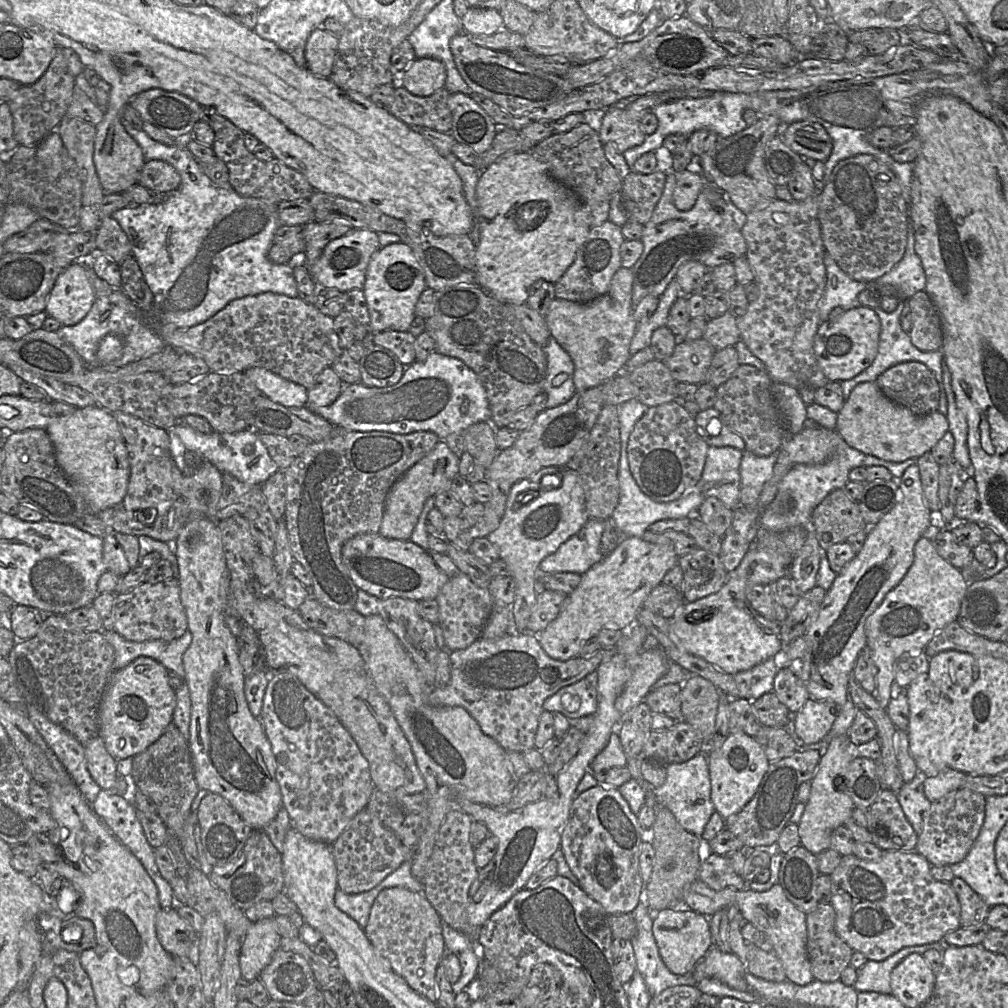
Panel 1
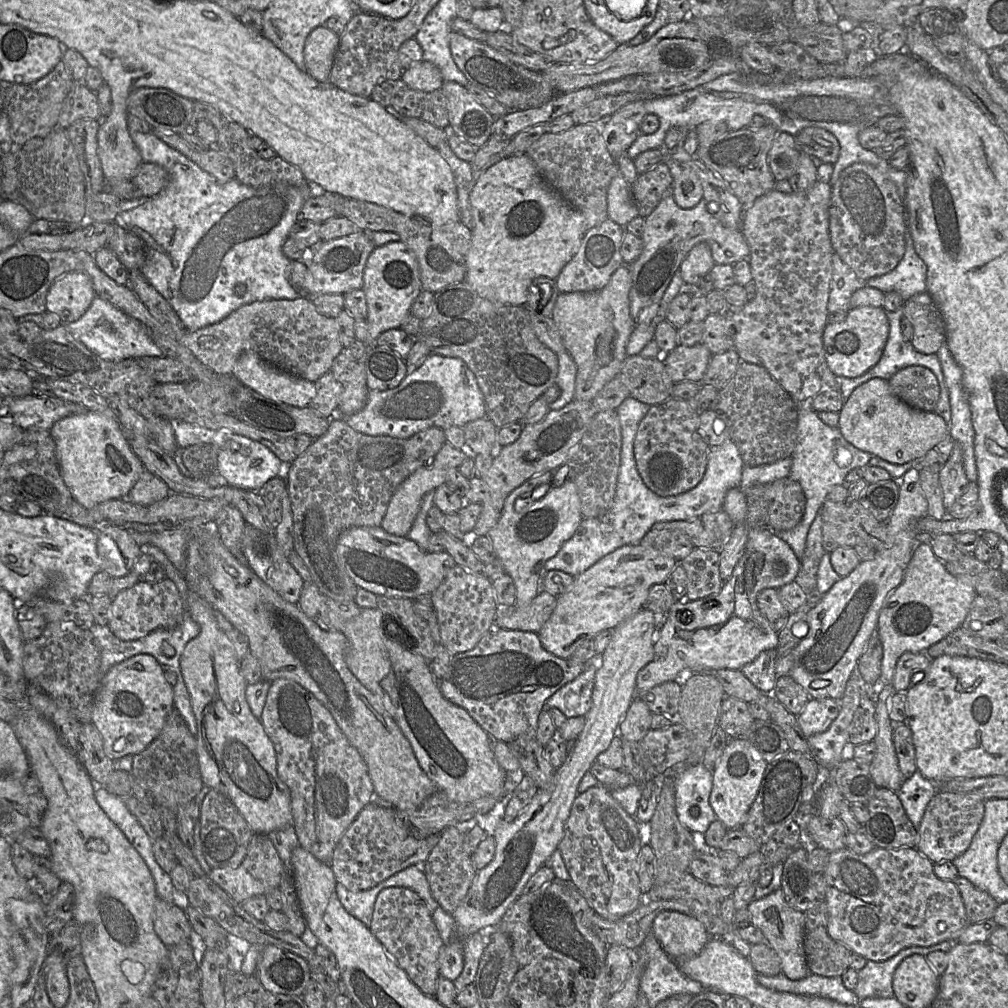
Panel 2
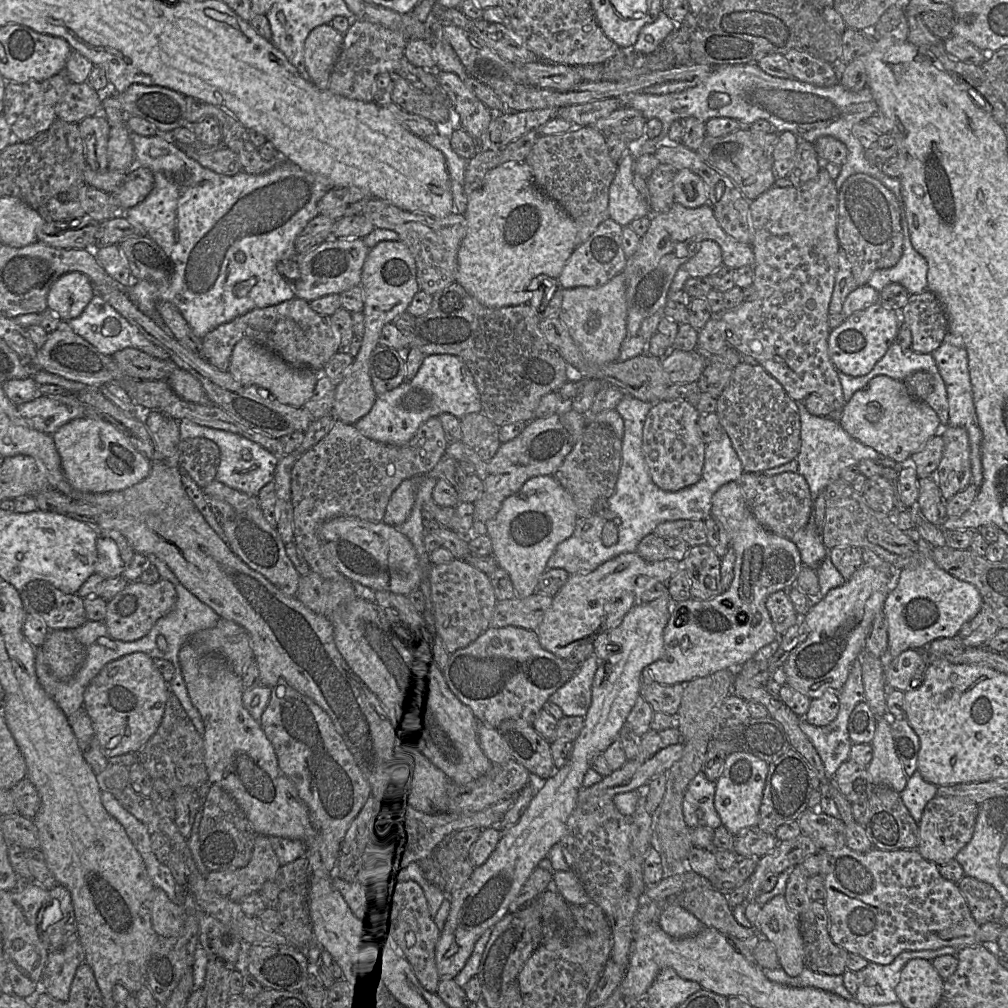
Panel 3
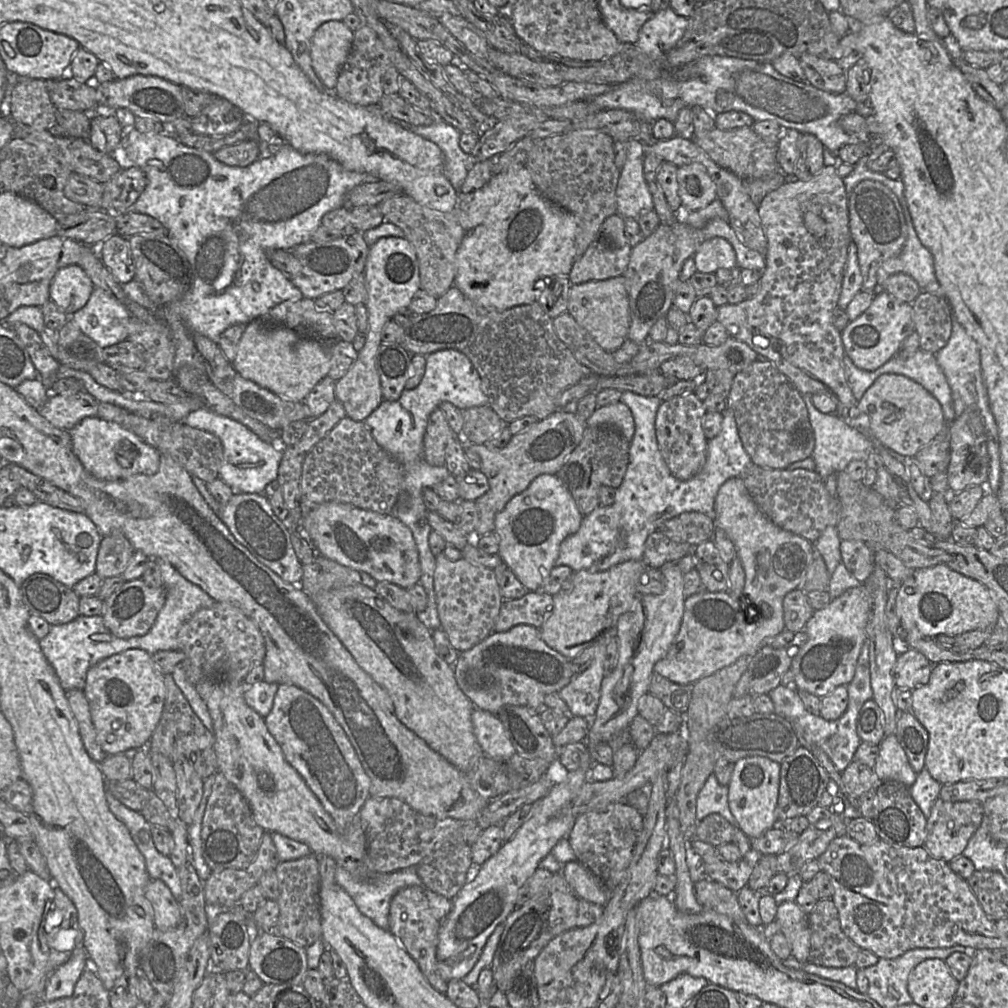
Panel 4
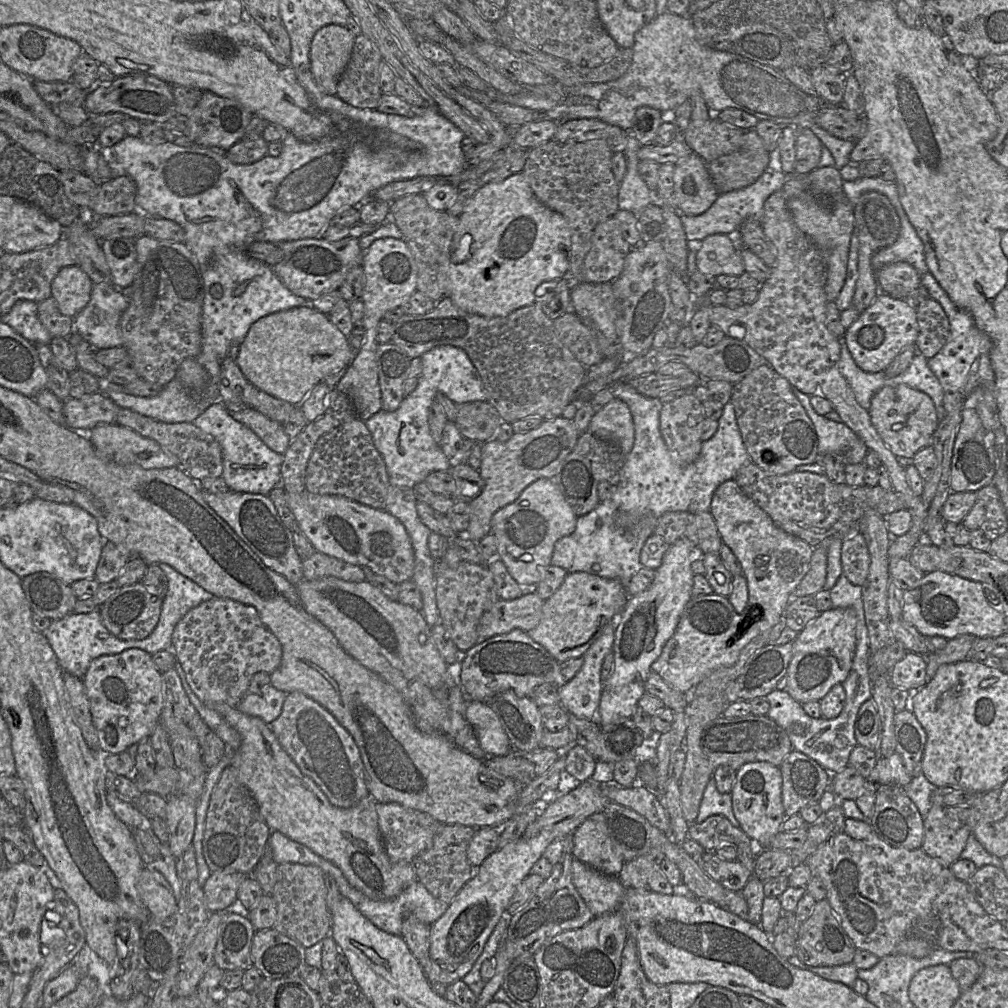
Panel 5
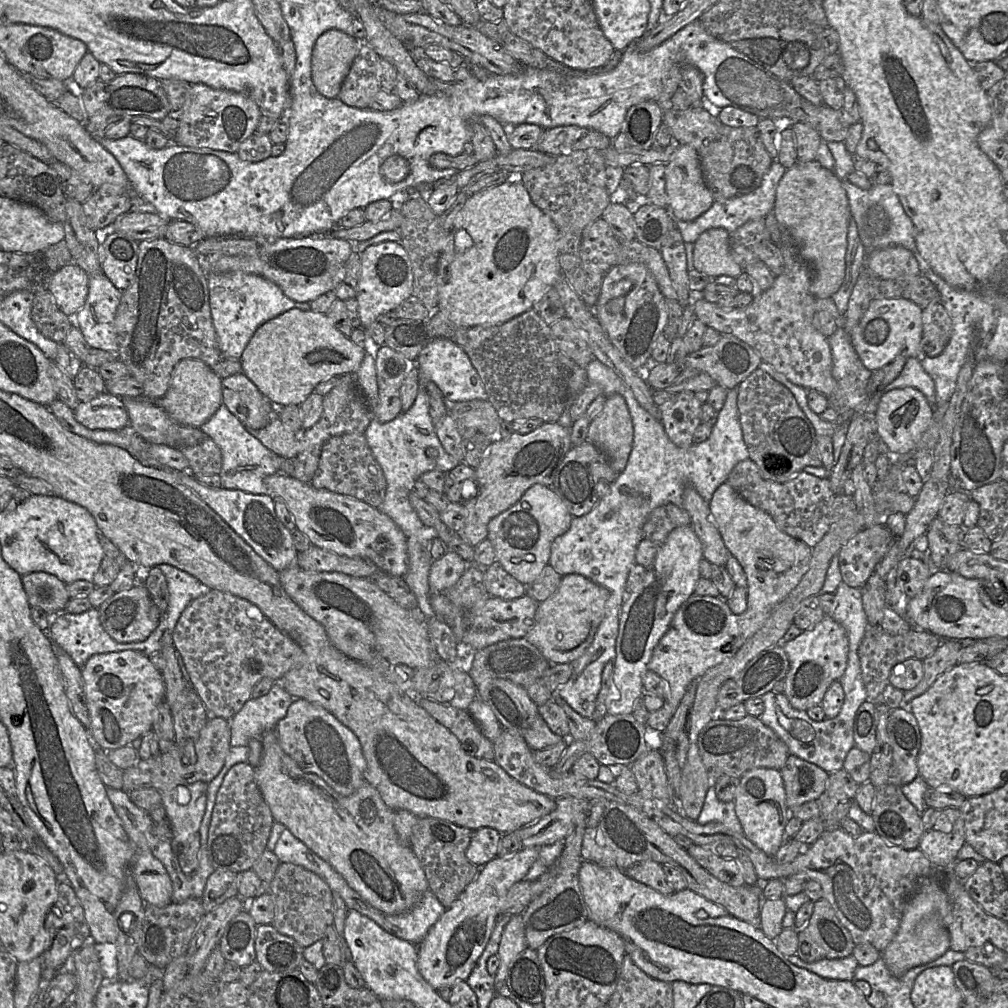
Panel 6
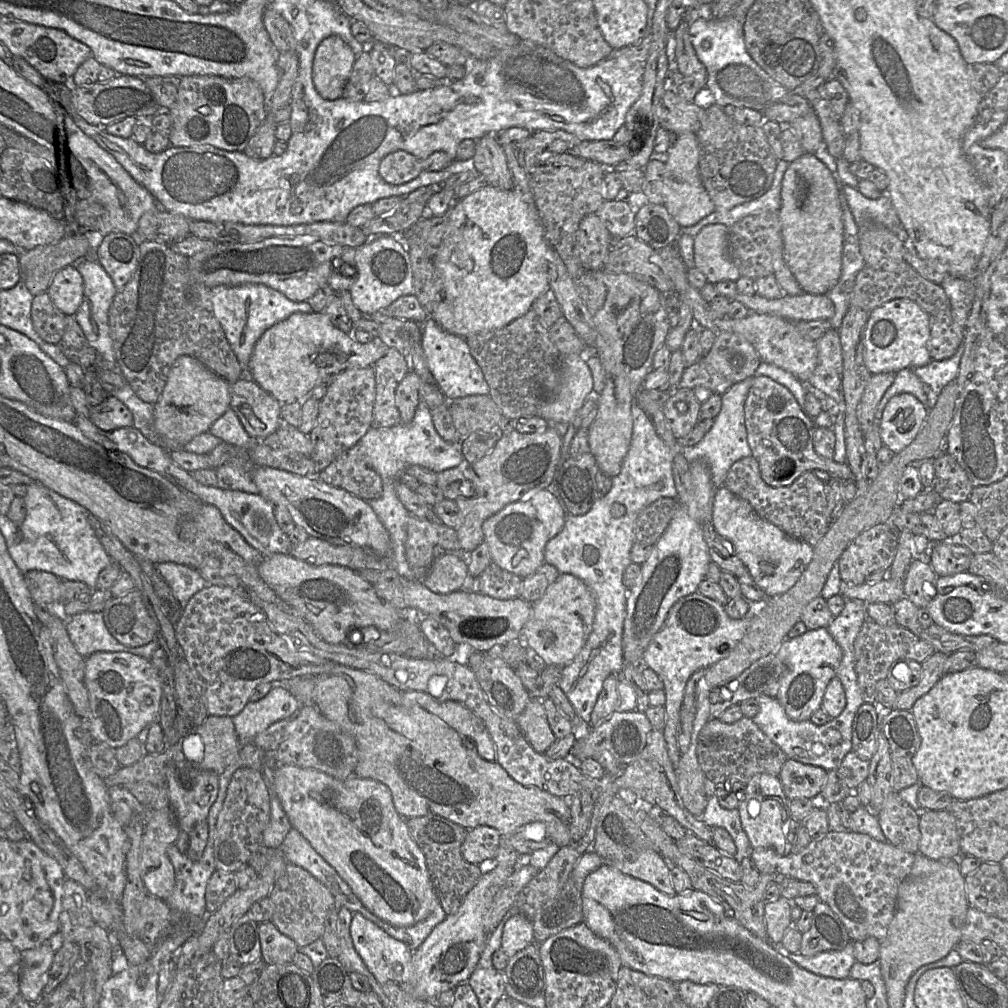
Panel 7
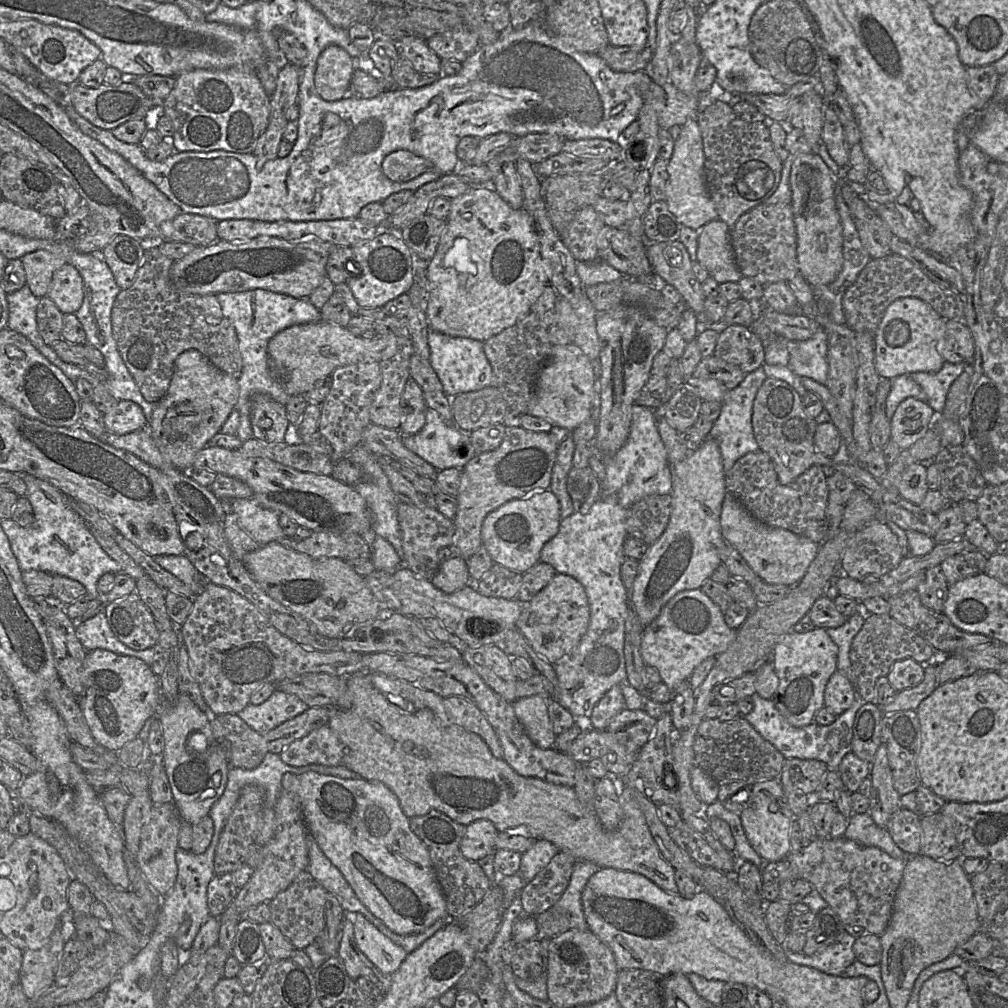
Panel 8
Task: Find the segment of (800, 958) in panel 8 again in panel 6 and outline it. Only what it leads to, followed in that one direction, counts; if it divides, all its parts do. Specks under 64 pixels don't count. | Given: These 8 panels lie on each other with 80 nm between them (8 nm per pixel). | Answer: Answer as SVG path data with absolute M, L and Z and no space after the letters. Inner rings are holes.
M796 954L787 957L795 966L806 969L827 980L841 980L854 982L854 972L858 962L852 955L840 959L822 959L807 963Z

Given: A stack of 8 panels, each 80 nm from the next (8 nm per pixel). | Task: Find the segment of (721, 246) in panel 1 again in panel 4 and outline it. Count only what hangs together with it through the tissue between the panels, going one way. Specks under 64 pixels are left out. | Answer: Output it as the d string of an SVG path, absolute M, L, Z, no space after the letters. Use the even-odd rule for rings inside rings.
M678 219L672 225L660 224L648 237L631 248L630 258L622 277L628 296L629 327L627 338L638 345L648 339L651 327L658 319L666 317L672 307L674 283L684 262L695 254L698 247L713 237L722 237L729 241L736 254L737 268L746 268L761 274L765 269L765 257L745 246L740 241L727 220L713 219L702 228L694 228Z

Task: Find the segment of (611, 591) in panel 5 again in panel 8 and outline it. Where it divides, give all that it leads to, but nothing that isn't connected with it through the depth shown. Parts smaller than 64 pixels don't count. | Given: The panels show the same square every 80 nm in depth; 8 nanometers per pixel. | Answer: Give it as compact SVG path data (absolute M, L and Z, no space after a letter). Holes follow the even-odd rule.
M556 573L549 584L524 606L516 628L538 655L554 665L574 651L589 622L590 607L583 585L572 576Z

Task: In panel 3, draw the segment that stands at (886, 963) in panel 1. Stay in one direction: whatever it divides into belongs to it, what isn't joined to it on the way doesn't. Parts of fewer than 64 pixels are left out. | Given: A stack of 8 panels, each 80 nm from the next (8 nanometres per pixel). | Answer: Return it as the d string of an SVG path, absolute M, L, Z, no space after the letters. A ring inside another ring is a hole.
M943 947L936 950L903 951L890 964L881 965L869 962L860 971L855 972L858 989L855 1000L866 1006L898 1002L895 988L900 981L901 971L911 959L921 958L932 961L942 955L957 955L959 949Z

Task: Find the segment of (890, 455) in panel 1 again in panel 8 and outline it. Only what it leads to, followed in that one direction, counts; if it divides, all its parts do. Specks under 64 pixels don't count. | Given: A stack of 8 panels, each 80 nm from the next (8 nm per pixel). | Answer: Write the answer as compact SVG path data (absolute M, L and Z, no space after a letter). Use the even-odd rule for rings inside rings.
M908 397L898 405L890 420L890 439L901 450L907 449L926 434L934 419L935 411L927 402Z

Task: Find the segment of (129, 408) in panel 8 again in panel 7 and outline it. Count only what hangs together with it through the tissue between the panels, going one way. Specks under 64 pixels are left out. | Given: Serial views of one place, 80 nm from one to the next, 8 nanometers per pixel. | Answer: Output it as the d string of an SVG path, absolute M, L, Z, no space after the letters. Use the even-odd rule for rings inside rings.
M109 394L102 403L91 407L87 418L104 431L132 427L134 423L129 408L112 394Z

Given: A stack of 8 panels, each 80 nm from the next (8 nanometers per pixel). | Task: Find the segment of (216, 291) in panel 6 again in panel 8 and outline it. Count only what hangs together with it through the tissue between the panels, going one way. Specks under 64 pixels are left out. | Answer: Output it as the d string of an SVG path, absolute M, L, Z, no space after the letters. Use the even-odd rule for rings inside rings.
M253 289L242 292L218 293L216 297L224 316L235 328L239 350L242 355L242 373L238 378L239 396L236 409L240 414L240 423L236 432L238 438L245 442L254 438L250 420L250 400L256 393L269 396L276 402L286 406L291 396L286 393L280 378L274 372L268 357L269 340L278 332L299 324L307 324L322 320L320 310L308 299L294 298L283 293L265 289Z

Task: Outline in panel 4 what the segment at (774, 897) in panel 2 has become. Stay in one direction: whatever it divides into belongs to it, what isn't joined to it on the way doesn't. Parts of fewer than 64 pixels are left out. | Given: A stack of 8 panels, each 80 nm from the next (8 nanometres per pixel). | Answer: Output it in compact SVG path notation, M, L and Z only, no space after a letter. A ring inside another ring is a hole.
M795 901L778 904L775 920L780 926L780 932L786 937L791 956L799 962L807 962L810 948L810 929L807 915Z

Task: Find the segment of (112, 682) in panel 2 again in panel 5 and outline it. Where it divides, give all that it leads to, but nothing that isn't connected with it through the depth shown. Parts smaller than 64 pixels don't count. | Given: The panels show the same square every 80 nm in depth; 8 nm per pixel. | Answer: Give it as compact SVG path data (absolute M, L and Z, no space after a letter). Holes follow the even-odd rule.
M137 648L93 659L82 678L101 755L119 754L148 739L164 706L163 678L150 653Z

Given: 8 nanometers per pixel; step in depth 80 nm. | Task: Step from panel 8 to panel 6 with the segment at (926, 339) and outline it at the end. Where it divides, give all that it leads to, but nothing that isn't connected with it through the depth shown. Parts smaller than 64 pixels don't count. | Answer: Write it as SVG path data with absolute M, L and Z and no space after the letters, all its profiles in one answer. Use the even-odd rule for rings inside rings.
M904 298L874 299L861 318L859 324L850 333L851 344L863 365L875 371L892 362L898 355L907 358L923 358L921 345L923 322L922 308Z

